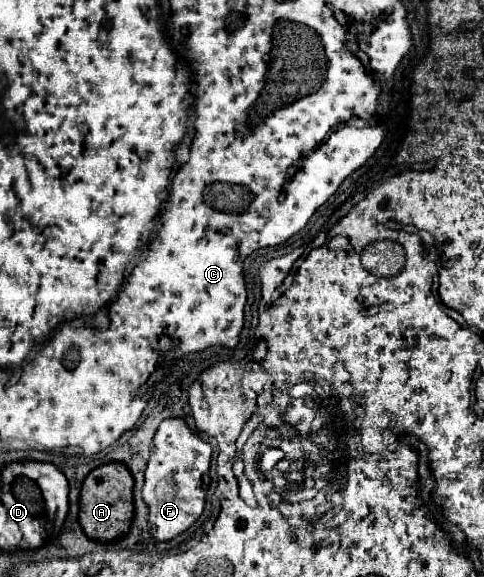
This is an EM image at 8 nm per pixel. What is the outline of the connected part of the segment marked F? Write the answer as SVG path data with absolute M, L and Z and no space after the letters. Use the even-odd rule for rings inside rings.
M166 418L160 422L152 440L142 486L142 500L148 504L150 534L156 540L172 540L200 518L210 480L210 458L210 444L200 440L182 418Z

